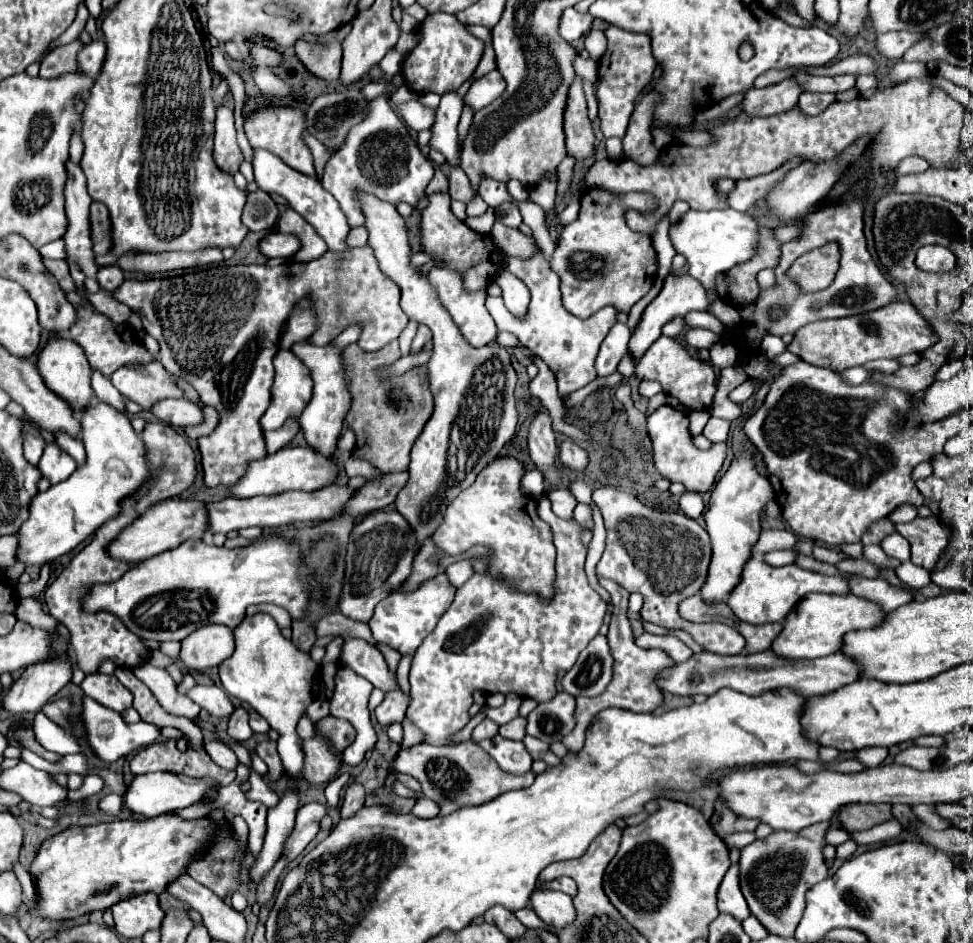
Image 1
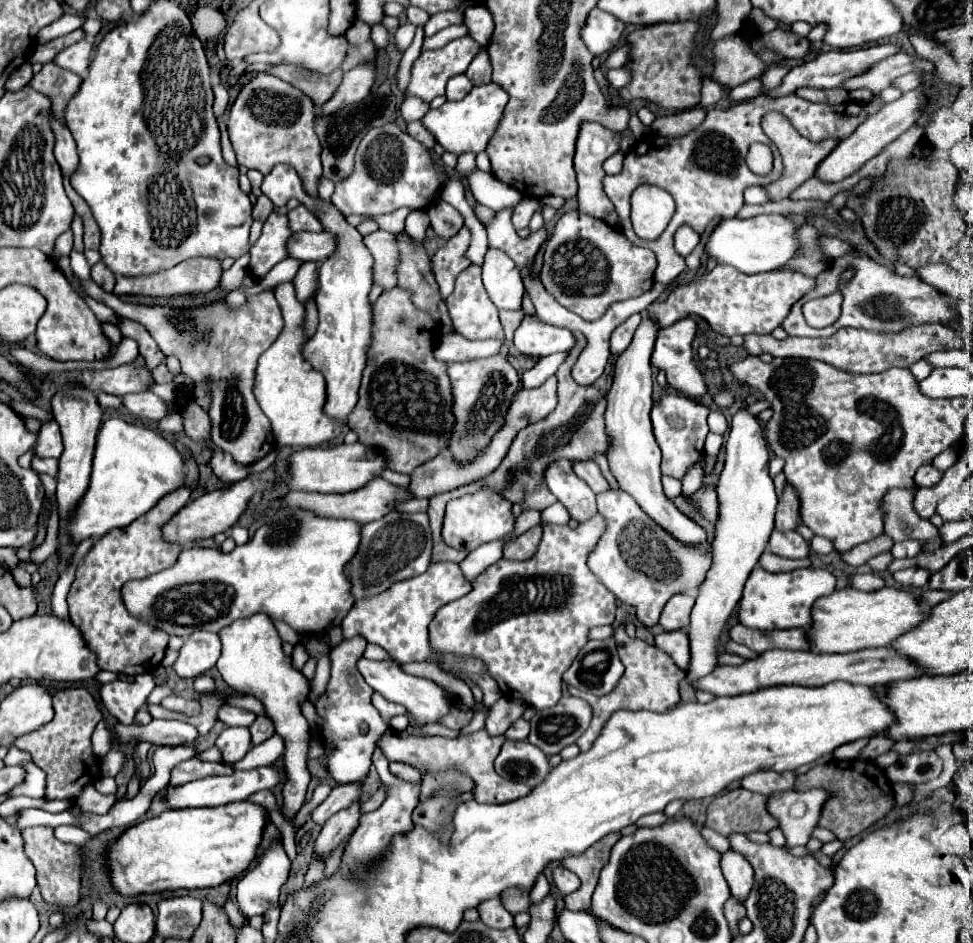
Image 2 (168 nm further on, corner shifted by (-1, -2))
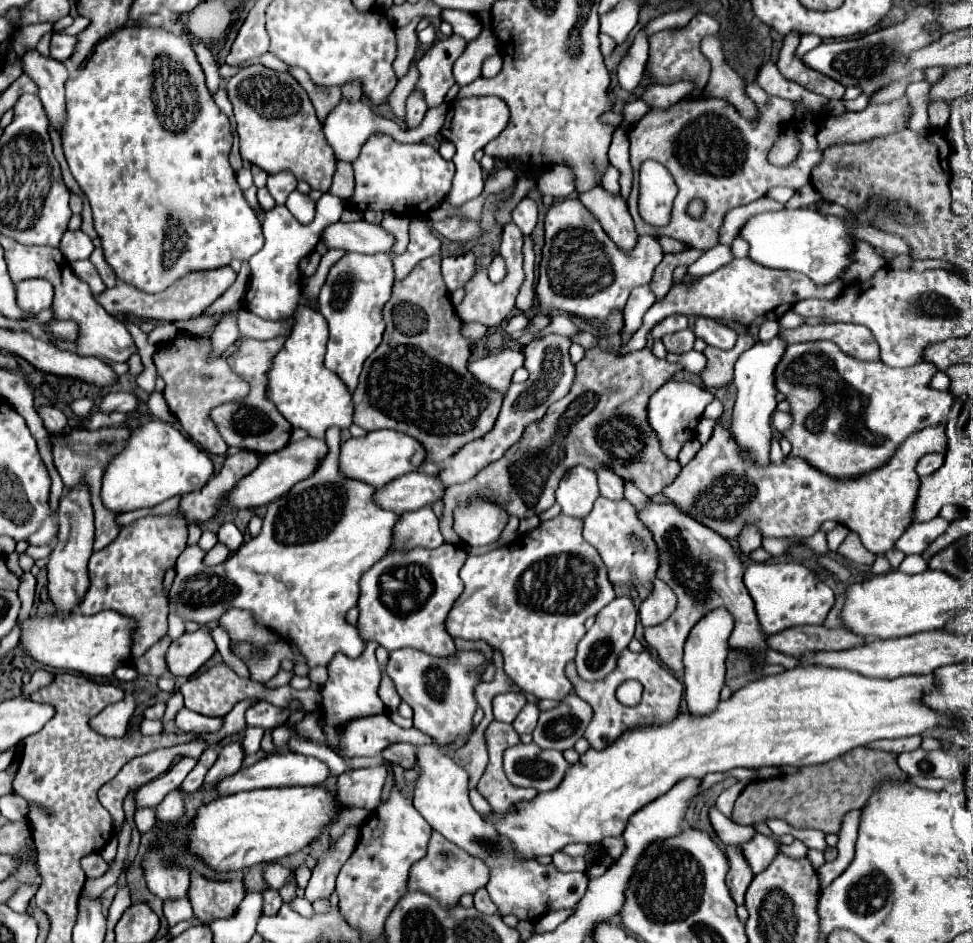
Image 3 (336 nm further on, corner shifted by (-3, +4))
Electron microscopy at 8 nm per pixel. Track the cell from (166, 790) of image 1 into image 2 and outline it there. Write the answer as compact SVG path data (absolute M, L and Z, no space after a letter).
M262 766L252 770L234 770L230 776L208 776L202 780L188 782L184 786L170 786L166 800L170 808L200 808L200 806L222 806L236 800L246 800L260 790L272 790L280 784L280 772L274 766Z

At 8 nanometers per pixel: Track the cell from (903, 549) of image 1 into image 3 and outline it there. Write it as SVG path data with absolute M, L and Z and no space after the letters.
M934 518L928 522L914 522L896 542L896 548L904 554L922 554L930 542L948 530L950 522L944 518Z

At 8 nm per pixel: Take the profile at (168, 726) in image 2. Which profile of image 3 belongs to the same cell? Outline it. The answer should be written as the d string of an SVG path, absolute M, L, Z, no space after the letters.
M182 708L176 716L176 728L178 732L196 732L196 734L204 734L204 732L216 732L222 728L222 718L210 718L210 716L202 716L198 712L192 712L188 708Z

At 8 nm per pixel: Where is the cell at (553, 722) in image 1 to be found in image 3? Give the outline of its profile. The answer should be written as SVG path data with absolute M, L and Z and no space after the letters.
M570 692L560 704L552 710L540 714L538 726L532 732L534 742L542 748L552 750L568 750L582 738L586 726L592 720L592 706L588 706L582 698Z

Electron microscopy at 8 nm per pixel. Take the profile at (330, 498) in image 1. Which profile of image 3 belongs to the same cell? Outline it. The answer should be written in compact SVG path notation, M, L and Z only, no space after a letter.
M410 472L394 478L384 488L378 488L374 502L384 510L394 510L402 514L406 510L418 510L422 506L440 500L444 494L444 484L436 476L426 476L420 472Z

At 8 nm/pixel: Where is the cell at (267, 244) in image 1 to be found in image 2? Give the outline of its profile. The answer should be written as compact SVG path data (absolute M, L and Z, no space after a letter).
M296 232L288 240L288 254L304 262L324 262L336 252L336 238L330 232Z

